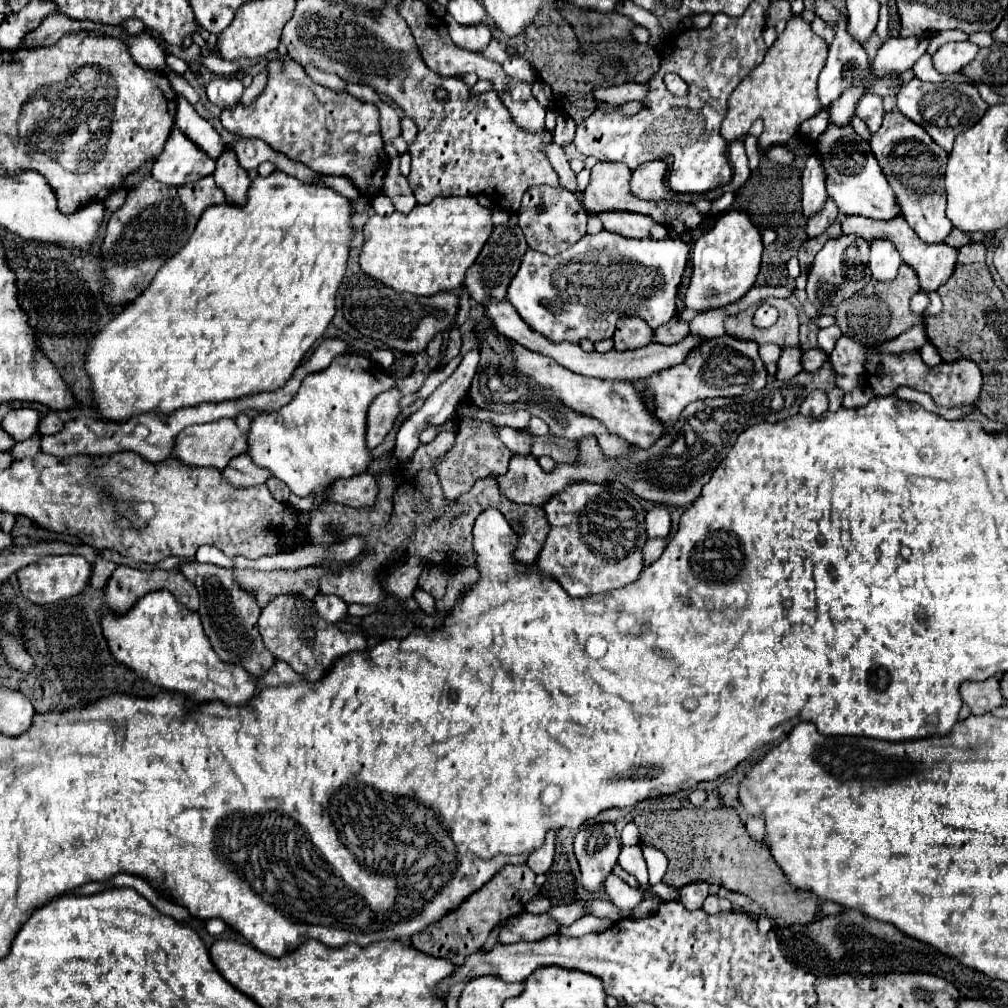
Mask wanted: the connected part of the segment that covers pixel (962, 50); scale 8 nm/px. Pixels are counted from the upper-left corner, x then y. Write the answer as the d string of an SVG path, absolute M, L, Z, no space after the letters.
M969 40L967 42L949 42L937 50L937 54L933 56L933 66L941 74L953 74L953 72L963 70L969 62L973 62L977 52L979 52L979 48L975 44L971 44Z

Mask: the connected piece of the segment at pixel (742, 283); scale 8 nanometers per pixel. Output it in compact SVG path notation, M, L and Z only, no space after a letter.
M729 210L721 214L715 226L693 246L693 274L685 292L685 306L697 312L705 312L741 300L755 284L761 264L761 252L763 244L759 228L753 226L745 212Z

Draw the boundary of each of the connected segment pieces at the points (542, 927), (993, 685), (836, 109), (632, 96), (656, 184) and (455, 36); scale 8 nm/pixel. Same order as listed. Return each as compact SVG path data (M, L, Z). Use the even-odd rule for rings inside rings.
M521 914L517 918L507 920L497 934L501 944L515 944L515 942L533 942L557 934L557 924L547 914Z
M989 678L985 682L963 682L959 692L963 702L973 710L973 714L985 714L1003 704L997 678Z
M853 86L853 90L847 90L833 106L829 106L831 122L833 124L849 124L855 114L855 104L865 94L865 86Z
M627 82L619 86L598 87L593 91L596 101L622 105L630 101L641 101L649 93L647 84Z
M653 160L645 162L639 166L639 170L633 172L631 176L631 192L641 198L641 200L685 200L685 202L695 202L699 196L681 196L675 194L665 186L665 162L663 160Z
M449 14L445 16L445 22L447 22L447 30L449 30L449 36L451 36L453 44L463 48L463 50L471 50L471 52L481 54L493 38L489 26L471 26L471 28L467 28L467 26L461 26L461 24L453 22L453 18Z

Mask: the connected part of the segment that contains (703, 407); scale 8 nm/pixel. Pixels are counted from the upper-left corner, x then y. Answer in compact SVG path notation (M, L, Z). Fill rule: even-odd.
M825 360L825 364L817 370L817 372L799 372L793 380L789 382L777 382L777 380L769 380L769 384L759 390L759 392L751 392L751 394L743 394L743 396L735 396L735 398L711 398L711 400L697 400L693 404L689 404L683 414L681 414L681 420L665 434L661 436L649 450L645 448L639 448L639 446L633 446L629 450L629 454L623 454L623 456L617 456L617 458L609 458L603 454L599 442L595 436L585 436L577 442L577 460L575 462L567 462L567 464L555 464L553 472L545 472L539 464L537 464L537 458L533 456L521 456L521 454L513 454L511 460L509 460L509 468L503 476L497 476L497 482L499 482L499 488L501 492L517 502L517 504L531 504L531 506L543 506L549 498L553 498L553 494L561 494L567 486L575 484L575 482L591 482L591 484L611 484L611 482L621 482L629 492L633 492L637 498L641 500L649 500L653 504L659 504L659 506L675 506L675 508L681 508L681 506L691 506L699 496L701 496L701 488L703 484L709 482L713 470L721 464L721 460L729 454L733 442L737 440L737 436L747 430L749 426L753 424L759 424L759 422L781 422L781 420L787 420L795 414L799 414L799 406L801 402L807 398L807 394L811 390L825 390L829 392L837 382L837 372L833 370L833 364L829 360Z

